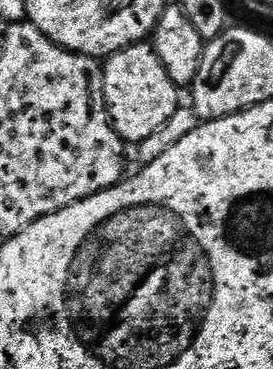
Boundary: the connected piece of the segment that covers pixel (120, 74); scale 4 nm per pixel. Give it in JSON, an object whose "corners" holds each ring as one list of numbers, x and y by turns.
{"corners":[[150,43,131,44,106,57,103,64,103,97,107,103,107,117,111,120,115,133,128,145,137,146,142,140,149,138,149,134,161,130,161,126,165,126,165,122,169,122,169,118,173,118,173,114,181,107,179,96,180,89,175,87,173,78,165,74,165,66,161,66,161,58,157,58]]}

